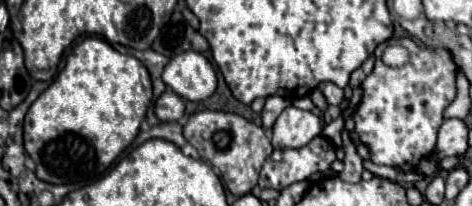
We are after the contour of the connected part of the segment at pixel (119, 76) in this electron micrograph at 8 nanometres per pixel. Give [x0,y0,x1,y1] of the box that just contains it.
[23,38,153,188]

